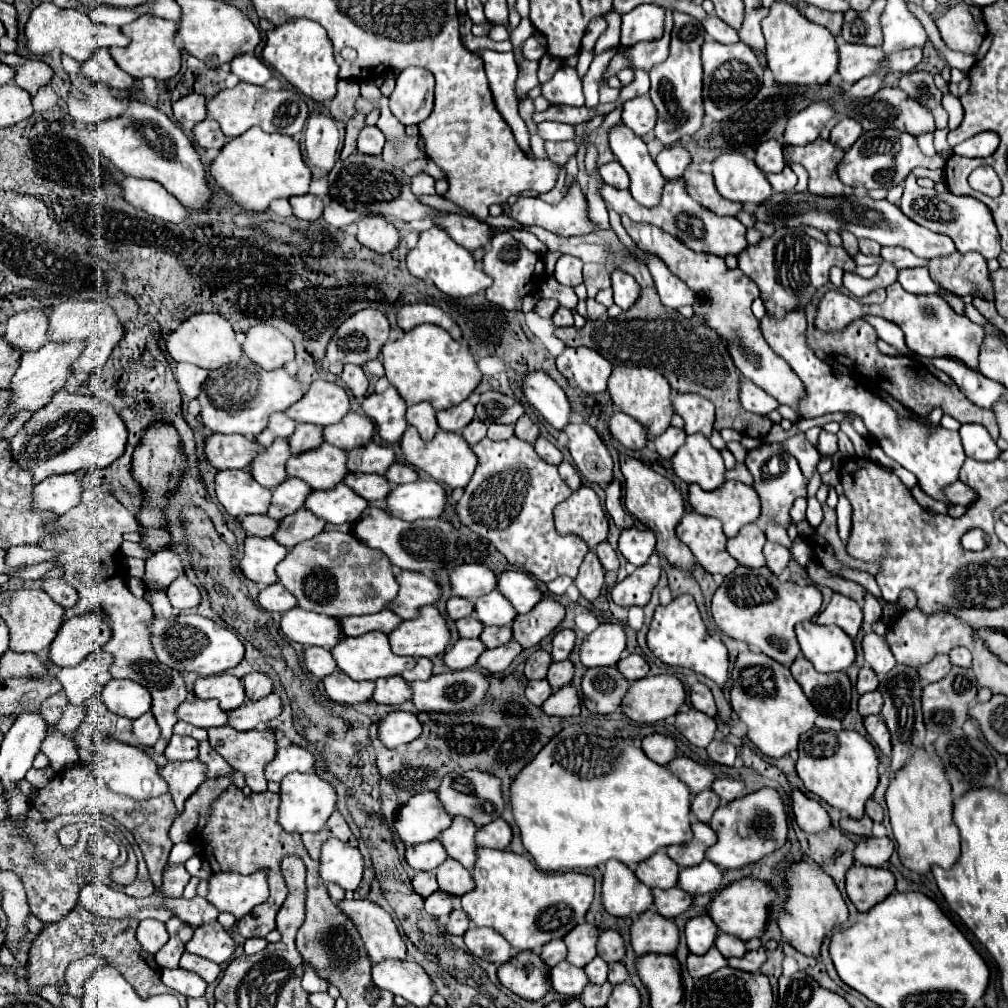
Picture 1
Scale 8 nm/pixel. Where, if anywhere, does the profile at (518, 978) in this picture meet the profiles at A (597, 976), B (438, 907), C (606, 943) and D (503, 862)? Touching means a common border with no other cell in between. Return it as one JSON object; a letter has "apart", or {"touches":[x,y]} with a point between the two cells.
{"A":"apart","B":"apart","C":"apart","D":{"touches":[527,950]}}

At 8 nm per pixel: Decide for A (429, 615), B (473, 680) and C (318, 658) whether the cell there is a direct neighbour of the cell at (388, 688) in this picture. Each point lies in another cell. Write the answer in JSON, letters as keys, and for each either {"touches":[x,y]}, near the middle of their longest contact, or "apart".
{"A":"apart","B":{"touches":[411,691]},"C":"apart"}

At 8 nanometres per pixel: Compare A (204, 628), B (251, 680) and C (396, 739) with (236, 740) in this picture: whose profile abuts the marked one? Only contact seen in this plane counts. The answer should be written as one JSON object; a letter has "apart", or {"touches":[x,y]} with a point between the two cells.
{"A":"apart","B":"apart","C":"apart"}

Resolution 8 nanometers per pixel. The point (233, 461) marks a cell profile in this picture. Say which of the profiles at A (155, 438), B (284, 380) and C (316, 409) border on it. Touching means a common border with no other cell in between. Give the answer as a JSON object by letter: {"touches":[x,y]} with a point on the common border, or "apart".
{"A":"apart","B":{"touches":[232,433]},"C":"apart"}

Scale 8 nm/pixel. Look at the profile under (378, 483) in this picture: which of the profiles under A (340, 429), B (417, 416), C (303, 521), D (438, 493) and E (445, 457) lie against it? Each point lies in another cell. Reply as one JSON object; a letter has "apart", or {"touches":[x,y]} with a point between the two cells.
{"A":"apart","B":"apart","C":"apart","D":{"touches":[387,495]},"E":"apart"}

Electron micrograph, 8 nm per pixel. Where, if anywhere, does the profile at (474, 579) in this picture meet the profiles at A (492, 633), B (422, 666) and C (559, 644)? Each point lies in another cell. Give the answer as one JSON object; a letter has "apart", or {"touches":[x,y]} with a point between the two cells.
{"A":"apart","B":"apart","C":"apart"}

